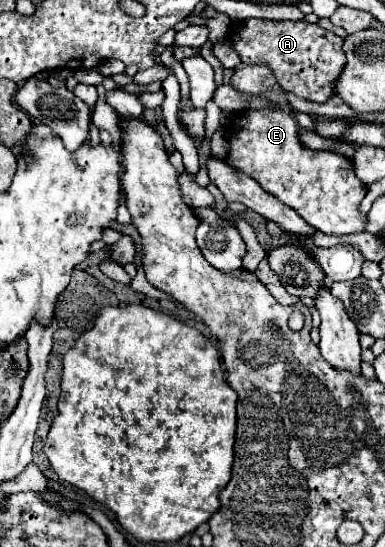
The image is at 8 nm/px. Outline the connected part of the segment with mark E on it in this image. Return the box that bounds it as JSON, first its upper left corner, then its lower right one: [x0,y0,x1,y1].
[224,64,368,236]

